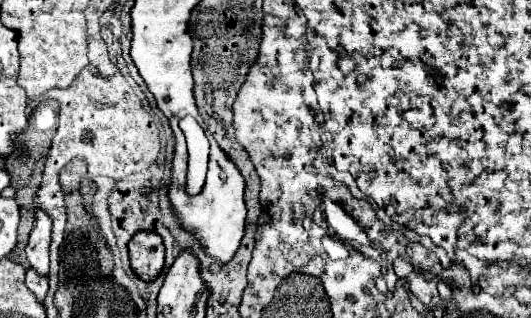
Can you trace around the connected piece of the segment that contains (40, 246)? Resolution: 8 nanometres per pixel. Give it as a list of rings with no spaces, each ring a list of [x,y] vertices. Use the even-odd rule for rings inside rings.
[[[39,208],[35,210],[35,228],[29,236],[29,244],[27,244],[27,260],[29,266],[41,274],[47,276],[49,274],[49,242],[51,242],[51,220],[47,214],[43,214]]]

